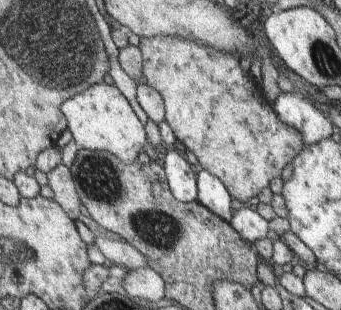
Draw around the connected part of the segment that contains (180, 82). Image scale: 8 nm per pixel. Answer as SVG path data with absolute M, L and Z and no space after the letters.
M171 35L141 39L139 48L144 55L144 76L166 99L167 122L187 149L197 156L200 168L215 174L235 199L245 203L259 197L270 188L273 180L283 176L285 168L306 148L302 131L285 123L274 106L267 102L262 84L244 68L241 55Z

